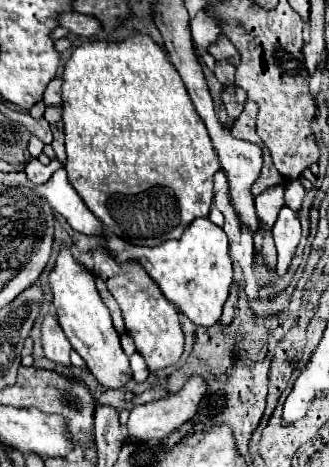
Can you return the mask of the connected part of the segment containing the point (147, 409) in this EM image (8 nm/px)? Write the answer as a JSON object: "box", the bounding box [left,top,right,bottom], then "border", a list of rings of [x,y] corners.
{"box":[127,375,209,443],"border":[[[191,375],[191,377],[187,377],[185,387],[181,391],[177,391],[175,395],[167,395],[153,403],[135,405],[129,415],[129,423],[127,423],[127,437],[137,439],[139,443],[159,443],[161,439],[169,437],[173,431],[177,431],[183,423],[187,423],[195,417],[199,403],[207,395],[207,391],[209,391],[207,381],[201,375]]]}

